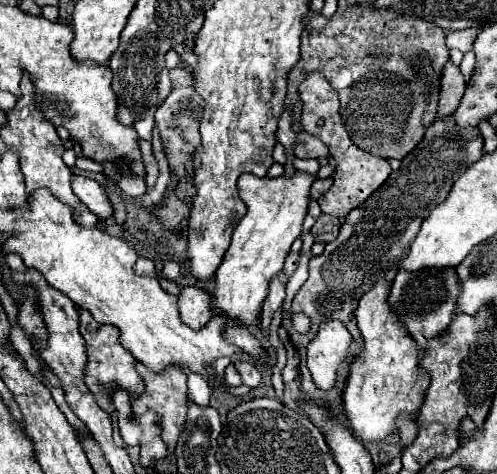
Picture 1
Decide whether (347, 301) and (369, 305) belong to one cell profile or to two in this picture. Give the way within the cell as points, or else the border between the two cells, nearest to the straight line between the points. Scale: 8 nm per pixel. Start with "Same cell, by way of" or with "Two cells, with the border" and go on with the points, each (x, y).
Two cells, with the border (360, 332), (357, 327), (355, 311), (357, 310), (360, 298), (367, 294), (368, 290), (371, 290), (372, 286), (375, 286), (375, 283), (379, 280)

